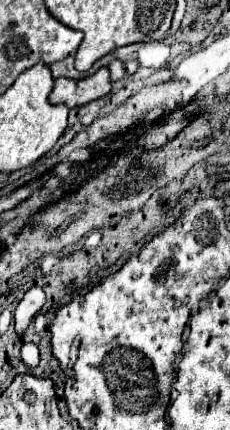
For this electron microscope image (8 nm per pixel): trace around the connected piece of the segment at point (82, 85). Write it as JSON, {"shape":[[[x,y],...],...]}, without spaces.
{"shape":[[[100,68],[96,74],[82,78],[82,80],[70,80],[70,78],[58,78],[54,82],[54,90],[50,92],[52,104],[66,104],[68,108],[84,106],[92,100],[104,98],[110,94],[110,72],[108,68]]]}

